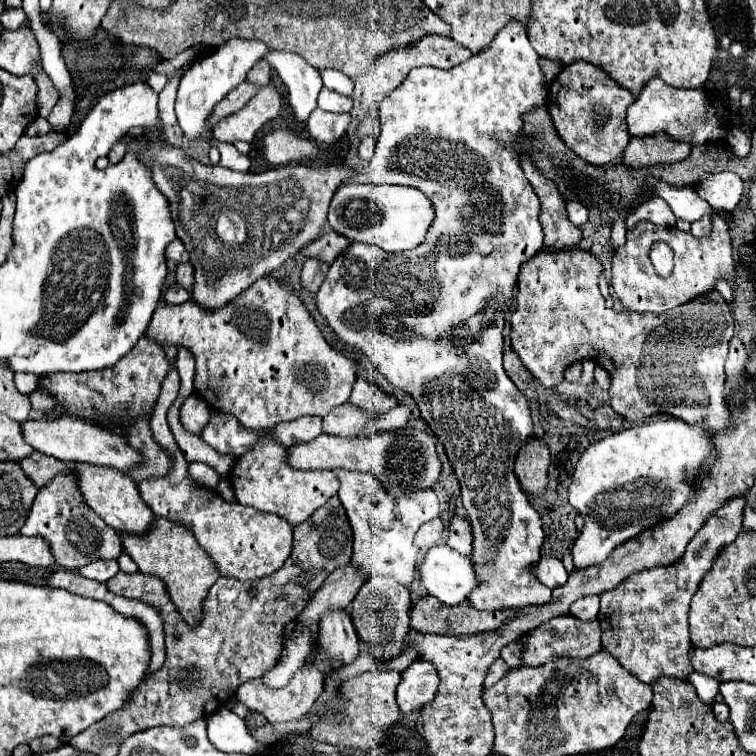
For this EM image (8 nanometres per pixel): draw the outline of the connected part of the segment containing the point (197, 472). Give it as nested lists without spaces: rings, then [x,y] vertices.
[[[193,461],[189,463],[187,467],[187,475],[199,485],[199,487],[207,487],[207,489],[217,489],[217,483],[221,481],[221,475],[207,463],[199,463],[199,461]]]

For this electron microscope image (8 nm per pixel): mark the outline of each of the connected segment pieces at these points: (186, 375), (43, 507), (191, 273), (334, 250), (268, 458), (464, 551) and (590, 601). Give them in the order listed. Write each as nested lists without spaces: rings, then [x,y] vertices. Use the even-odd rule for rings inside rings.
[[[179,349],[177,355],[177,363],[175,363],[179,375],[181,375],[181,391],[179,397],[175,399],[177,405],[181,405],[191,393],[193,393],[193,373],[195,373],[195,361],[191,357],[191,353],[187,353],[187,349]]]
[[[71,469],[57,473],[45,487],[39,489],[31,513],[21,529],[21,535],[41,535],[51,543],[51,551],[59,565],[77,569],[95,559],[117,559],[121,553],[121,537],[115,529],[107,529],[101,517],[95,517],[95,511],[83,501],[79,489],[79,475]]]
[[[179,263],[177,267],[177,283],[181,287],[185,287],[187,291],[191,291],[193,283],[195,283],[195,269],[191,263]]]
[[[329,231],[329,233],[323,233],[319,239],[315,239],[313,243],[309,243],[305,249],[303,249],[303,255],[305,257],[319,257],[321,261],[327,261],[327,263],[333,263],[335,257],[347,249],[349,245],[349,239],[335,233],[335,231]]]
[[[273,437],[261,439],[255,449],[247,451],[243,457],[237,457],[233,469],[227,475],[235,491],[235,499],[241,505],[255,507],[265,513],[275,513],[283,517],[289,525],[301,525],[307,521],[327,499],[337,495],[339,479],[331,471],[301,471],[289,465],[287,449]],[[243,459],[243,465],[239,463]]]
[[[451,517],[447,545],[461,555],[467,555],[467,557],[473,555],[473,531],[471,531],[471,523],[467,519]]]
[[[599,595],[577,599],[571,605],[571,615],[575,615],[577,619],[585,619],[585,621],[597,619],[597,615],[599,615]]]

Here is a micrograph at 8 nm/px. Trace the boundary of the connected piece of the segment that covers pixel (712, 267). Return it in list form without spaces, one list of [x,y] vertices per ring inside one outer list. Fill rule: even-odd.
[[[721,215],[713,217],[713,231],[701,239],[693,237],[691,233],[683,233],[677,227],[657,227],[649,221],[639,221],[633,229],[627,231],[627,243],[619,247],[613,255],[611,285],[621,305],[629,311],[641,311],[641,313],[669,311],[713,289],[717,277],[723,277],[723,279],[733,277],[731,243],[729,243],[729,233],[727,233],[727,223]],[[655,241],[665,241],[675,253],[675,267],[669,279],[659,277],[651,265],[649,249]]]

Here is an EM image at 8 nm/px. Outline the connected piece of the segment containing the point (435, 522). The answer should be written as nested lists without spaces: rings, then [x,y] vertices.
[[[441,517],[431,519],[429,523],[421,525],[419,531],[415,533],[415,545],[417,545],[419,549],[423,549],[423,551],[439,545],[441,539],[443,539],[443,529],[445,529],[445,527],[443,527]]]

